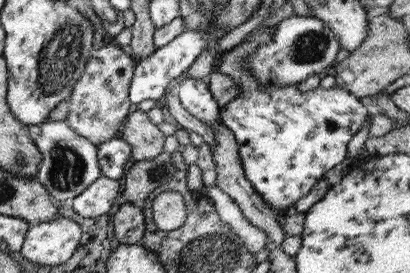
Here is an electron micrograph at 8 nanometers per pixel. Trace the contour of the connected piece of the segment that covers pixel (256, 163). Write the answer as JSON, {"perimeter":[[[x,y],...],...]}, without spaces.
{"perimeter":[[[255,27],[239,44],[226,50],[221,56],[217,71],[235,81],[237,93],[226,106],[220,107],[219,120],[227,130],[230,130],[237,142],[237,153],[246,180],[260,195],[263,202],[282,218],[292,213],[294,202],[306,196],[316,181],[323,178],[328,170],[346,158],[346,144],[366,122],[368,111],[360,103],[359,97],[336,86],[327,89],[318,86],[312,90],[301,91],[297,85],[275,87],[270,83],[267,88],[262,88],[261,84],[255,80],[255,76],[242,66],[242,62],[261,44],[269,42],[271,31],[272,28]]]}

